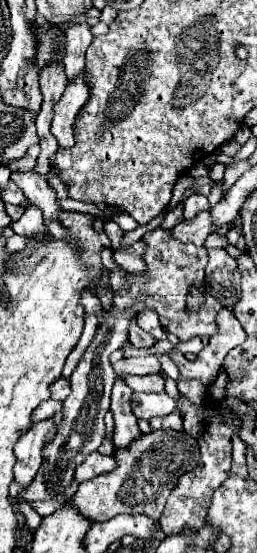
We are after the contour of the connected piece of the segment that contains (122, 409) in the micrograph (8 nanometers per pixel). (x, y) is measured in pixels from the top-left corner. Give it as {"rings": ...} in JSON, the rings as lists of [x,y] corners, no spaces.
{"rings":[[[118,377],[112,387],[112,403],[110,403],[110,411],[114,415],[114,447],[118,449],[128,449],[136,439],[142,437],[136,417],[128,407],[130,395],[132,391],[128,391],[128,387],[124,387],[122,377]]]}

